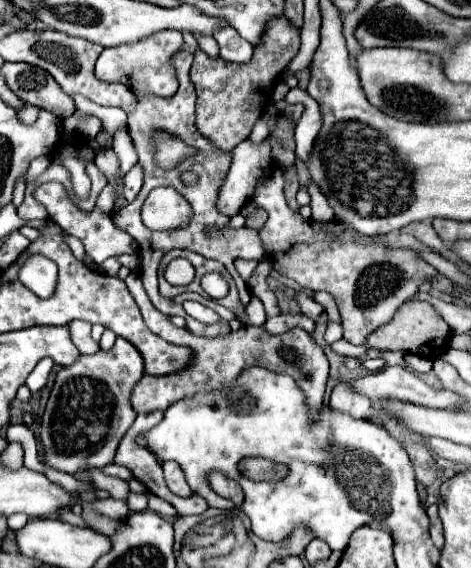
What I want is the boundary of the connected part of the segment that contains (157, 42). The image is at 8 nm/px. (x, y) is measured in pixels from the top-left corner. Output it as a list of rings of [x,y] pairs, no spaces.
[[[160,31],[160,35],[152,35],[152,39],[144,39],[144,43],[104,49],[96,61],[96,77],[108,83],[120,81],[130,89],[142,89],[160,97],[172,97],[178,91],[178,79],[176,71],[170,65],[170,57],[180,47],[182,47],[180,31]]]

